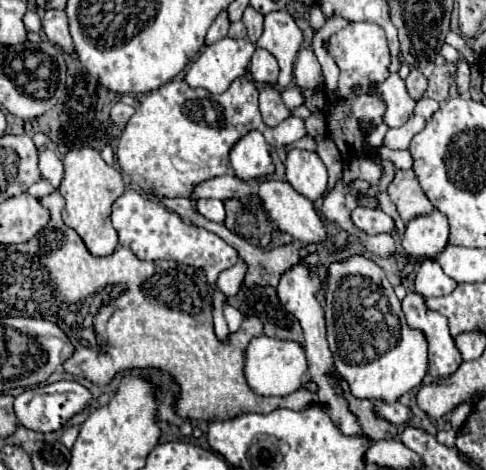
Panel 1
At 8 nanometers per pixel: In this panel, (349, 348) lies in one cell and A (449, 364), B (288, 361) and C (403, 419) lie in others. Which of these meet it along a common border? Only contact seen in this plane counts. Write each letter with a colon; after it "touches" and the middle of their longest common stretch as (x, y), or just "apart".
A: touches (418, 330)
B: apart
C: touches (385, 400)

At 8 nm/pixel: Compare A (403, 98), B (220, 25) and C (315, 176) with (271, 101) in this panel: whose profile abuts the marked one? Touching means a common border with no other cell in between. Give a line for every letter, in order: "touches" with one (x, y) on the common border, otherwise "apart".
A: apart
B: apart
C: apart

